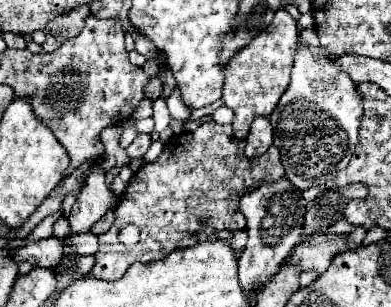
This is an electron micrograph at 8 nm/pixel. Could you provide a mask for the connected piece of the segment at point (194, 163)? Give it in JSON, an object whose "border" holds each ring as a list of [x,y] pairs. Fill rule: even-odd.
{"border":[[[214,121],[200,125],[192,133],[174,135],[164,145],[162,155],[154,163],[142,165],[138,169],[138,173],[130,179],[126,195],[120,197],[120,203],[118,203],[118,207],[114,211],[116,219],[114,219],[112,227],[106,233],[98,235],[100,249],[96,253],[96,265],[92,267],[90,277],[106,279],[106,281],[116,281],[116,279],[120,279],[126,273],[126,269],[134,261],[150,263],[150,261],[166,257],[170,251],[176,249],[178,241],[184,235],[188,235],[188,233],[194,235],[194,233],[202,233],[202,231],[204,233],[218,233],[222,229],[232,229],[232,231],[244,229],[246,219],[240,213],[240,209],[238,209],[240,197],[246,195],[246,193],[250,193],[250,189],[256,189],[256,187],[260,187],[264,183],[276,181],[276,179],[280,179],[284,175],[284,167],[280,163],[280,153],[278,153],[278,149],[274,145],[264,155],[254,157],[254,159],[248,159],[244,155],[244,145],[246,143],[242,139],[234,137],[230,125],[218,125]],[[128,223],[140,227],[140,241],[134,247],[126,247],[118,239],[120,229],[124,225],[128,225]]]}

